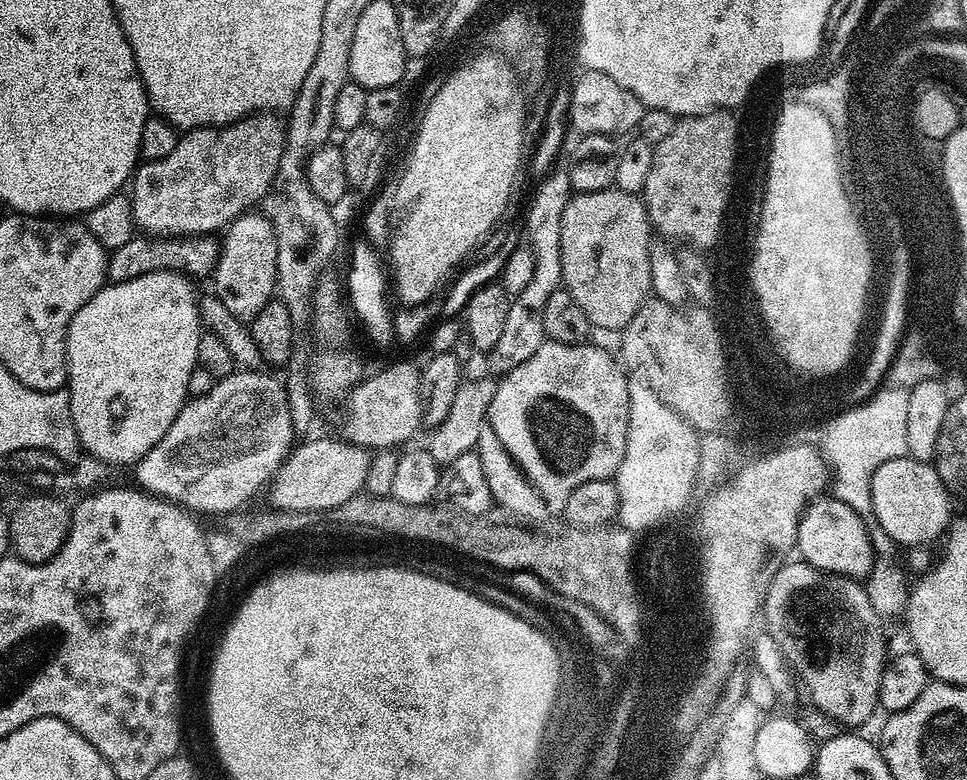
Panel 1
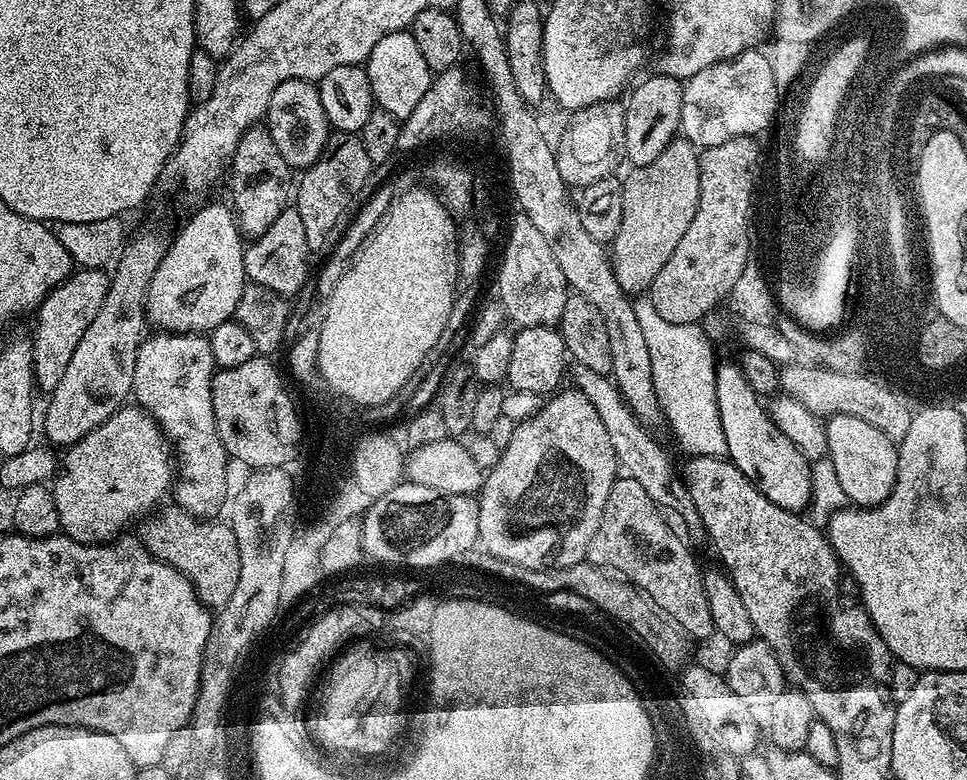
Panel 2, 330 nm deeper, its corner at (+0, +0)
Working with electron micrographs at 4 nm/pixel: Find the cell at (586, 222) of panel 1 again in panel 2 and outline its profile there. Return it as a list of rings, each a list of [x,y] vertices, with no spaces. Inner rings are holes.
[[[677,138],[669,142],[666,150],[662,150],[662,154],[658,154],[658,158],[654,158],[654,162],[635,165],[631,171],[632,173],[626,178],[623,177],[622,180],[624,185],[624,189],[622,190],[622,222],[618,226],[618,234],[612,239],[610,245],[610,261],[612,263],[614,278],[618,280],[618,286],[624,292],[629,294],[644,294],[647,293],[649,286],[654,282],[654,278],[658,278],[658,270],[662,270],[662,266],[666,266],[670,254],[674,254],[674,249],[678,246],[678,241],[682,239],[682,234],[686,234],[686,229],[690,227],[690,222],[694,222],[694,210],[698,210],[698,194],[700,193],[700,152],[696,145],[690,143],[690,141]]]

